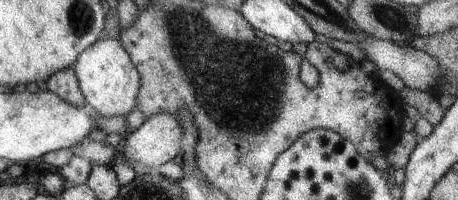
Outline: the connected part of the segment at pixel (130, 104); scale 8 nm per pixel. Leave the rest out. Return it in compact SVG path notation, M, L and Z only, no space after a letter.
M98 39L78 56L73 66L87 107L105 117L126 117L137 107L140 75L119 39Z

